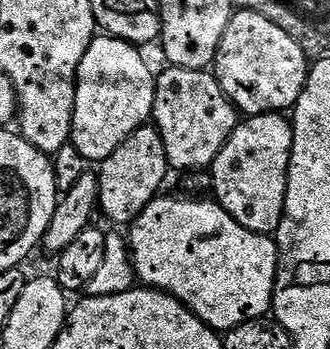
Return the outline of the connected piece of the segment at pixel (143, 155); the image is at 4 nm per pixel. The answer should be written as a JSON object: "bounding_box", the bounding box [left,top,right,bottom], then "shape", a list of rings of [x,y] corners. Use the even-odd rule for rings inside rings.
{"bounding_box":[98,125,170,224],"shape":[[[145,125],[139,127],[132,136],[110,157],[106,157],[98,167],[98,207],[108,219],[116,223],[131,224],[132,220],[140,214],[140,210],[152,198],[161,194],[160,186],[164,178],[170,174],[168,158],[155,126]]]}

